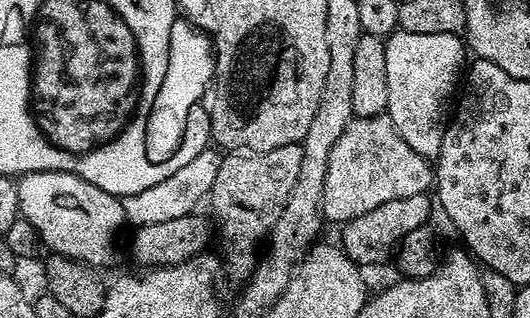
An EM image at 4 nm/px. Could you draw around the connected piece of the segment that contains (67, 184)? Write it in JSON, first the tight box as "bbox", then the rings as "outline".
{"bbox":[16,172,126,270],"outline":[[[25,172],[16,180],[16,189],[20,216],[34,226],[49,253],[81,260],[97,270],[111,262],[116,252],[112,239],[126,224],[124,206],[117,197],[69,172]]]}

